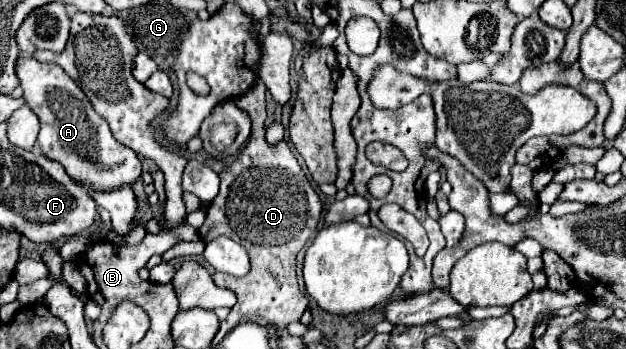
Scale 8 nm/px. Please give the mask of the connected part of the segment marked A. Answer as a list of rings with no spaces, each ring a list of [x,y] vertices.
[[[18,55],[16,77],[24,89],[26,103],[40,119],[40,151],[48,159],[62,163],[74,181],[106,191],[120,185],[132,185],[140,177],[142,163],[138,155],[112,137],[108,123],[96,115],[80,87],[58,65],[40,63],[34,57]]]

